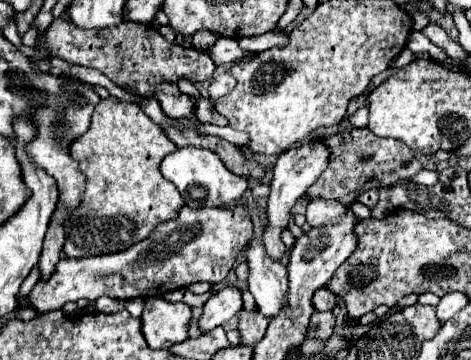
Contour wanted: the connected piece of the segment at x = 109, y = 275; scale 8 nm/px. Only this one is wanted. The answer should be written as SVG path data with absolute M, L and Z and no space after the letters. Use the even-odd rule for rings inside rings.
M242 206L236 208L182 208L178 220L162 222L150 236L128 250L90 258L62 258L54 276L42 286L36 284L30 292L34 308L42 314L62 310L66 302L86 298L96 302L102 296L132 300L148 296L164 296L170 290L184 288L192 282L218 284L232 270L238 252L252 240L252 222Z

